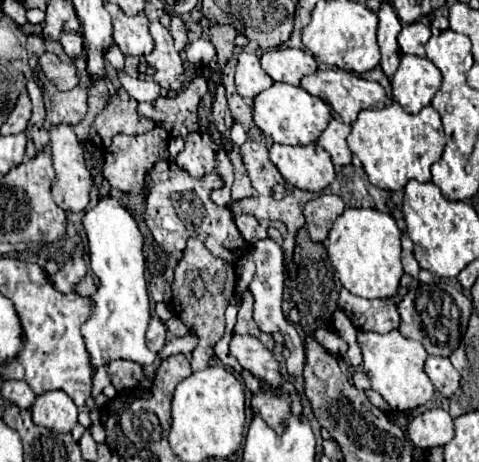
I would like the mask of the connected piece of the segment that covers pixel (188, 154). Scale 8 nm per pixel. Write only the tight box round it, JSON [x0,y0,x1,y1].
[176,133,234,205]

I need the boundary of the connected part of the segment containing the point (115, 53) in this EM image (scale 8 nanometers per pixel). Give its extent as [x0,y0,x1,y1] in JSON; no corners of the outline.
[106,45,124,71]

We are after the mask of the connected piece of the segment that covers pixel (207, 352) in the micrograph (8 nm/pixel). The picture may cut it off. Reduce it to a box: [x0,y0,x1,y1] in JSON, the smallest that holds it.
[172,239,236,371]

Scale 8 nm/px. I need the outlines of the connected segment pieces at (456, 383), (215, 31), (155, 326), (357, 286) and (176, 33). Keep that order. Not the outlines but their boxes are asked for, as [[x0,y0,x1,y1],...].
[[426,357,460,399],[210,25,236,65],[146,317,166,353],[326,209,404,299],[170,15,188,51]]

